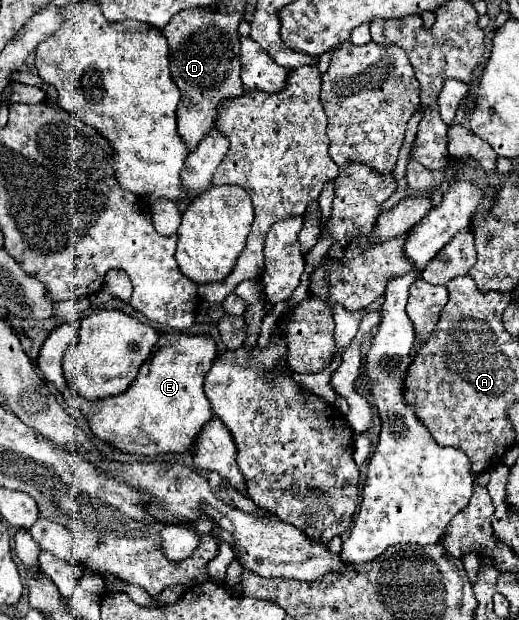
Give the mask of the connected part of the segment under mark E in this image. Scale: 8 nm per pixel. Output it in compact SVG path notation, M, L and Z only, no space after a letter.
M79 321L55 327L39 351L37 365L45 373L47 381L51 381L65 395L67 403L83 411L89 419L91 431L101 441L107 441L127 453L159 455L187 451L201 427L213 417L211 403L203 391L203 379L217 357L215 341L209 335L163 333L149 359L139 369L137 379L125 393L99 401L87 401L81 395L75 395L63 375L63 361L77 339L77 329Z

